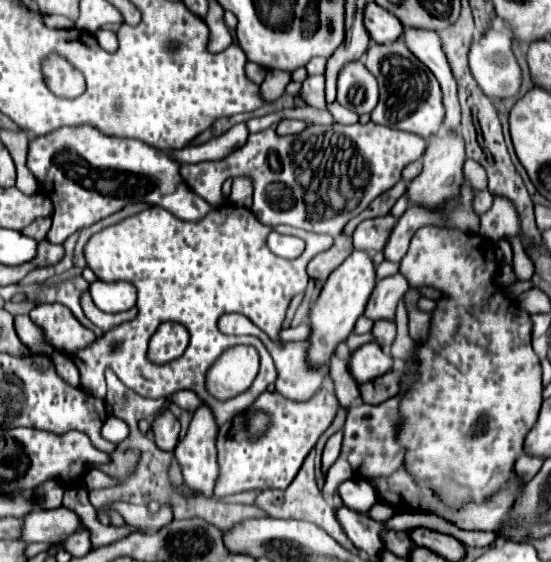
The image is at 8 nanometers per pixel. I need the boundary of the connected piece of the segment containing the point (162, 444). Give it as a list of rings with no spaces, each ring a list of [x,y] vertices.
[[[168,409],[162,411],[162,413],[158,413],[154,417],[152,429],[154,429],[154,441],[156,441],[156,445],[162,451],[174,451],[174,447],[178,443],[180,423],[178,423],[178,419]]]

